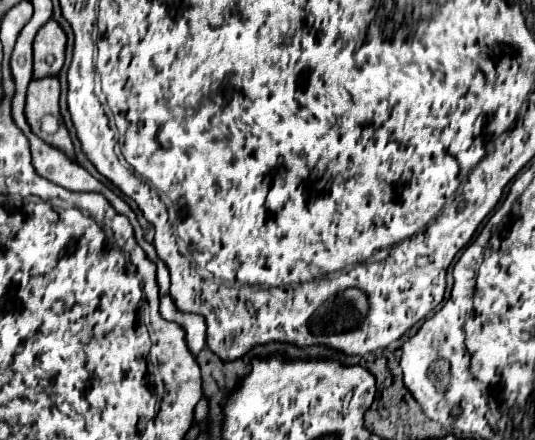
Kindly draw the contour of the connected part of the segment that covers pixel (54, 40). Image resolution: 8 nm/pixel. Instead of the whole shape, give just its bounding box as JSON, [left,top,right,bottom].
[34,20,66,78]

